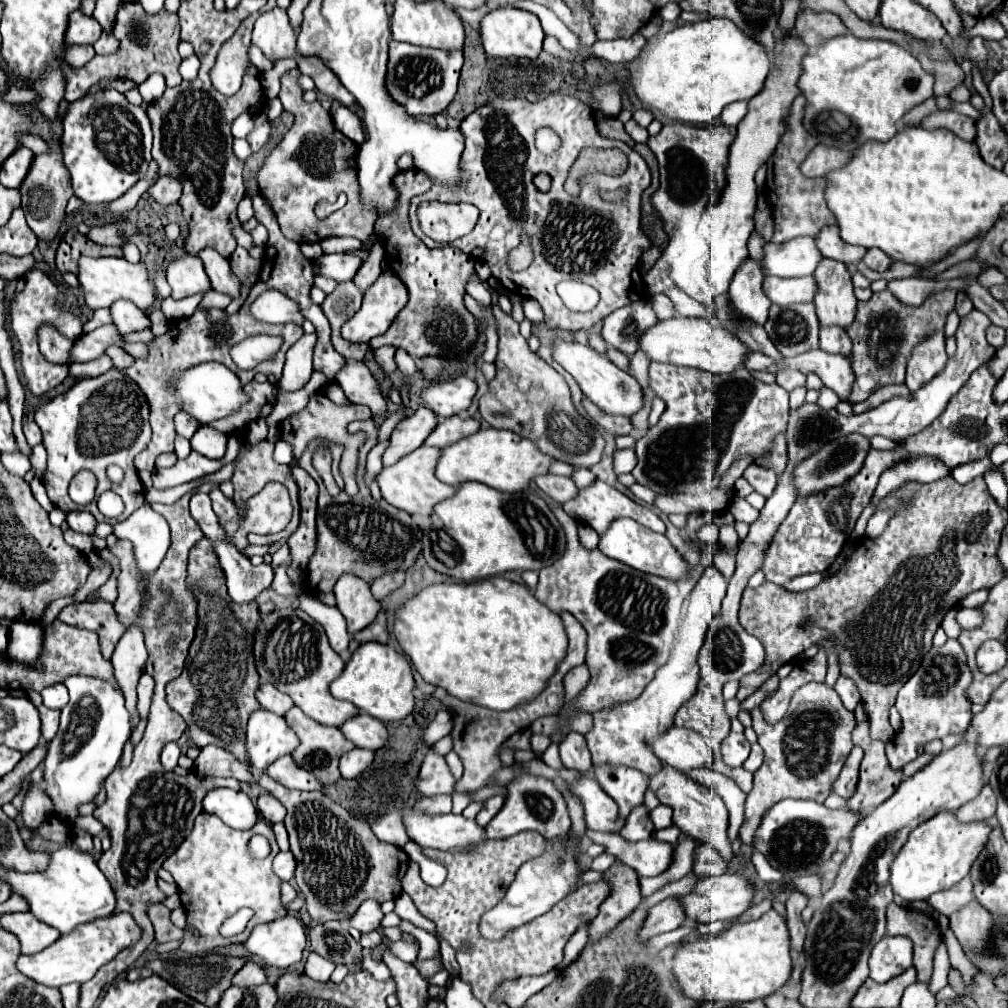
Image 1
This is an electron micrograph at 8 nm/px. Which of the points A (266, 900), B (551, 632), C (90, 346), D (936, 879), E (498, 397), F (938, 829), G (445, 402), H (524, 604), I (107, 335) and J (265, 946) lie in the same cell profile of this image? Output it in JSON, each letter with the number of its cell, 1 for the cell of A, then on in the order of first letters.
{"A":1,"B":2,"C":3,"D":4,"E":5,"F":4,"G":6,"H":2,"I":3,"J":7}

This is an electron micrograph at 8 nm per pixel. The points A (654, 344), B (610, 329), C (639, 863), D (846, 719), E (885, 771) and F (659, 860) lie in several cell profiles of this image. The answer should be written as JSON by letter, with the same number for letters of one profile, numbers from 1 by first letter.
{"A":1,"B":2,"C":3,"D":4,"E":5,"F":3}

